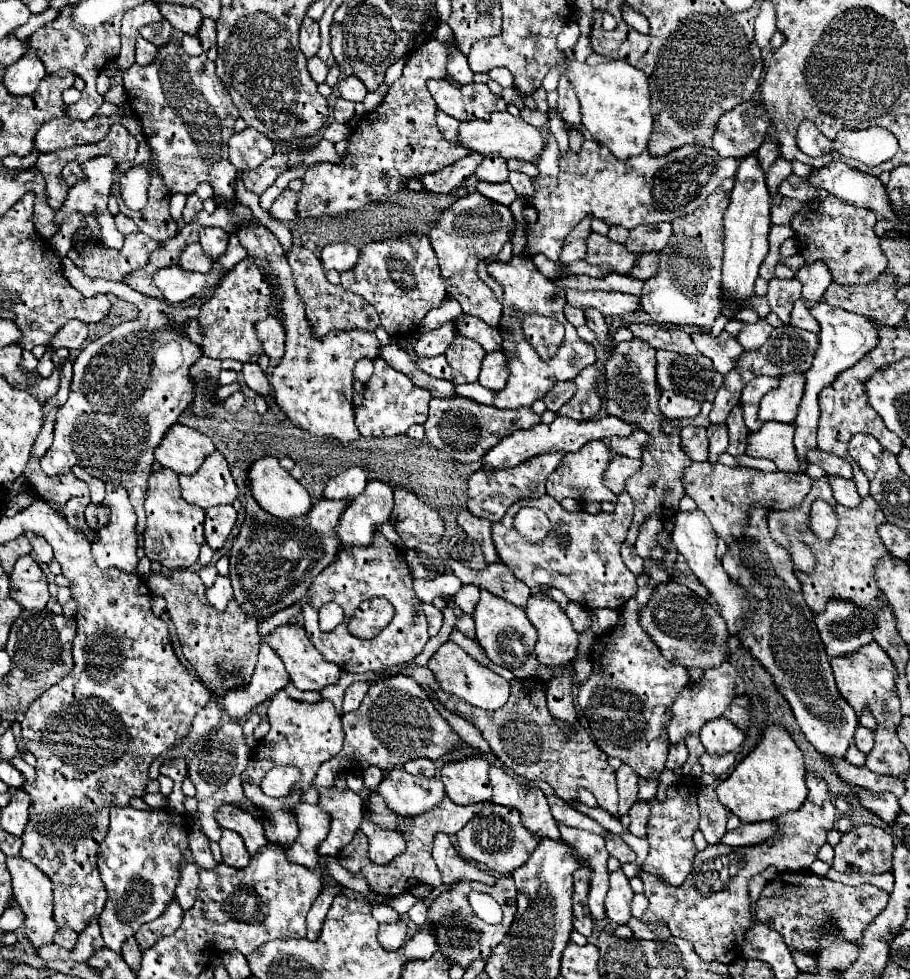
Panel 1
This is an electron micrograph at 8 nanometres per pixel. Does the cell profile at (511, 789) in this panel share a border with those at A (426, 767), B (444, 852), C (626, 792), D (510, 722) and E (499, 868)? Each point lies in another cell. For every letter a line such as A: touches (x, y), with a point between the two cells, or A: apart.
A: apart
B: apart
C: apart
D: touches (520, 778)
E: touches (519, 818)

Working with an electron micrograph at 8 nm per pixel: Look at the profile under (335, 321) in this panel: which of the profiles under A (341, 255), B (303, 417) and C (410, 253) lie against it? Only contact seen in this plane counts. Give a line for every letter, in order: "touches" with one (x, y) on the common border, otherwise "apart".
A: touches (321, 264)
B: touches (304, 309)
C: touches (364, 301)

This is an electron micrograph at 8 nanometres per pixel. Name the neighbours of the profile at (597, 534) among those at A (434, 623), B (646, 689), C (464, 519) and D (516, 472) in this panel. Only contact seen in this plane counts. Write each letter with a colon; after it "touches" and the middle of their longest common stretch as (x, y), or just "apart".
A: apart
B: touches (635, 593)
C: touches (493, 543)
D: touches (516, 502)

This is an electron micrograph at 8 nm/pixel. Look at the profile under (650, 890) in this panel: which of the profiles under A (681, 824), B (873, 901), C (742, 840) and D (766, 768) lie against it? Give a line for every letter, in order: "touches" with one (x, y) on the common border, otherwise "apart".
A: touches (666, 882)
B: touches (793, 870)
C: touches (753, 845)
D: touches (803, 801)

